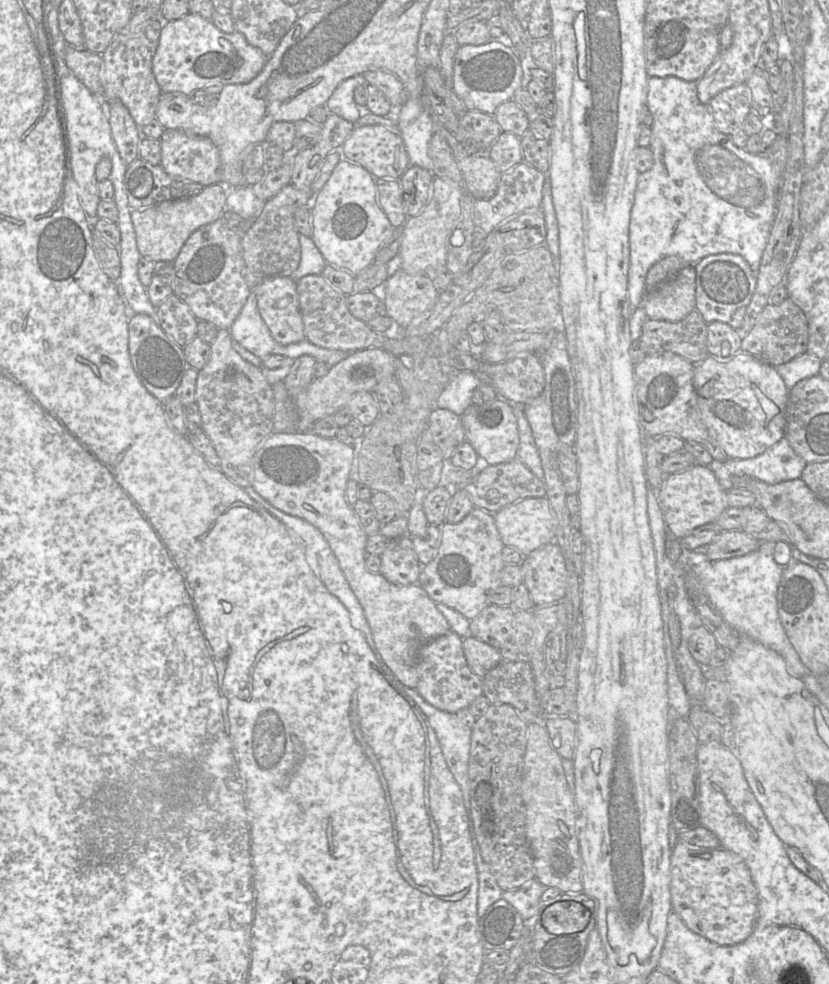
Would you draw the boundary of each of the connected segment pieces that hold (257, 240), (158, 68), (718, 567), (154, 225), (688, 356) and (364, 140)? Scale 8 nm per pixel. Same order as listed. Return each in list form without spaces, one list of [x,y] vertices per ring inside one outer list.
[[[291,183],[286,185],[274,197],[264,202],[259,216],[250,229],[241,236],[243,277],[251,289],[255,289],[267,278],[290,277],[297,270],[301,260],[301,246],[294,214],[298,208],[306,206],[312,193],[313,190],[300,190]]]
[[[188,13],[180,19],[164,22],[159,44],[152,59],[152,72],[162,93],[189,95],[195,90],[212,84],[245,84],[253,80],[264,68],[269,56],[250,45],[240,32],[225,33],[212,21],[199,14]]]
[[[762,541],[756,550],[748,554],[714,561],[711,566],[705,569],[701,585],[711,604],[739,636],[758,641],[780,654],[786,662],[787,672],[795,678],[802,679],[808,670],[790,642],[778,614],[777,592],[784,567],[778,565],[774,559],[775,545],[776,542]]]
[[[216,183],[205,186],[203,190],[195,196],[177,200],[168,200],[150,208],[133,210],[131,219],[136,234],[137,247],[142,257],[147,257],[154,262],[173,262],[180,253],[186,240],[193,232],[204,225],[219,219],[226,211],[228,189],[230,188],[227,188],[224,184]]]
[[[694,309],[676,322],[648,319],[639,339],[649,356],[671,352],[693,364],[700,363],[709,354],[707,325],[701,314]]]
[[[384,125],[355,126],[340,148],[343,158],[357,162],[375,177],[401,178],[410,166],[404,141],[396,128]]]

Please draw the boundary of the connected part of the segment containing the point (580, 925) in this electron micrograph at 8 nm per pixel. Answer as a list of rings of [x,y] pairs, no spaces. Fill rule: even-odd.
[[[559,901],[547,907],[541,917],[543,927],[554,935],[571,935],[583,931],[590,911],[576,901]]]

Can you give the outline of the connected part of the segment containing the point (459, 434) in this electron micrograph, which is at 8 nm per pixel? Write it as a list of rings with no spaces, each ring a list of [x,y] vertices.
[[[448,409],[433,410],[428,420],[427,430],[440,448],[446,462],[449,462],[455,449],[466,441],[461,416]]]

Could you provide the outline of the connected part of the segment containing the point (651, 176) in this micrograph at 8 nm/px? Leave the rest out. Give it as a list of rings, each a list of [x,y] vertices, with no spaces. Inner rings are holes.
[[[676,76],[649,77],[646,106],[653,116],[651,125],[652,138],[649,148],[653,152],[654,164],[651,169],[640,173],[637,181],[635,200],[631,210],[629,225],[629,249],[630,262],[628,270],[628,298],[630,314],[636,311],[642,304],[646,291],[646,275],[649,269],[660,259],[668,255],[678,256],[686,264],[694,265],[702,258],[720,253],[732,253],[742,256],[749,264],[752,271],[757,274],[764,249],[767,245],[770,232],[776,217],[777,201],[779,198],[780,184],[776,170],[773,167],[770,156],[751,154],[745,148],[737,147],[731,140],[731,136],[722,133],[715,125],[708,104],[700,102],[697,96],[697,82],[688,82]]]

